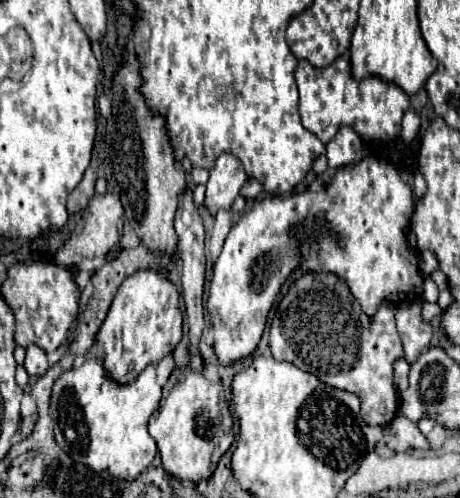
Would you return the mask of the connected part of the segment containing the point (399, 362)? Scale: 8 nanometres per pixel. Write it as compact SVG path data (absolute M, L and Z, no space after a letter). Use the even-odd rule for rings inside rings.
M396 358L394 360L394 384L398 390L404 390L408 384L408 370L410 364L406 362L406 358Z

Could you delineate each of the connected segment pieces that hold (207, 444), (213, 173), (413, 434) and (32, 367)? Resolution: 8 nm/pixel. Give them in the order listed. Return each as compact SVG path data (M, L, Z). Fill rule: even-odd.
M182 366L174 370L178 376L170 394L162 400L162 408L152 414L148 432L158 444L162 466L174 478L198 482L208 480L222 458L222 454L234 442L234 418L230 404L226 402L224 388L220 382L210 382L204 370L192 370Z
M220 154L210 168L210 178L206 184L206 208L216 214L222 208L230 208L238 198L240 188L248 180L242 162L234 154Z
M398 414L392 422L384 426L384 442L390 450L408 452L408 450L428 450L428 442L418 430L418 426Z
M36 344L26 348L26 358L24 358L24 368L28 372L28 376L42 376L48 370L48 362L46 362L46 352L42 348L38 348Z

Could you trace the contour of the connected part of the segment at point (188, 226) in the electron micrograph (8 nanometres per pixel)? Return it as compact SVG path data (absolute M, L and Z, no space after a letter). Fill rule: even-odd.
M188 186L182 196L180 196L180 216L176 226L176 236L178 236L178 254L184 262L182 270L182 296L186 304L186 314L188 314L188 328L190 328L190 352L196 352L198 338L204 328L204 314L202 314L202 294L204 294L204 280L206 280L206 256L204 256L204 224L198 212L198 206L192 200L192 188Z

